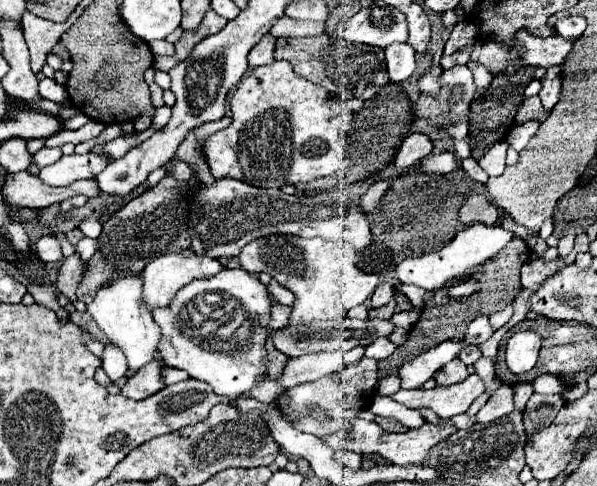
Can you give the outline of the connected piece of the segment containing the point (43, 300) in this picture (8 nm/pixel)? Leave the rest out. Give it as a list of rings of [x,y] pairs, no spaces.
[[[31,283],[31,285],[27,285],[27,293],[33,295],[37,305],[45,305],[45,307],[53,309],[55,313],[63,313],[59,309],[59,303],[57,303],[55,285],[51,285],[51,283]]]

